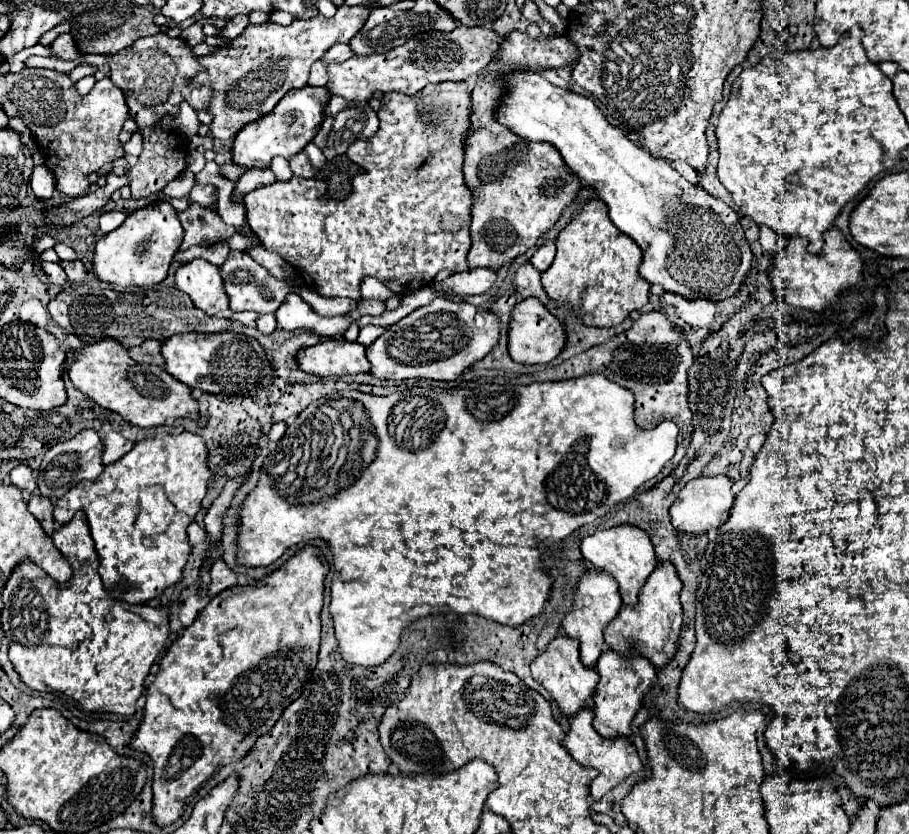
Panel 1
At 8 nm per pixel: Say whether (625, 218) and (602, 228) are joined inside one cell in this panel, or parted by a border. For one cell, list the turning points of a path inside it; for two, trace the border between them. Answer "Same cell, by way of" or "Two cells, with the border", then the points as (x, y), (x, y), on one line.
Two cells, with the border (598, 198), (603, 200), (604, 204), (608, 207), (608, 214), (614, 226), (634, 240), (642, 249), (642, 263), (639, 267), (639, 273), (651, 285)

